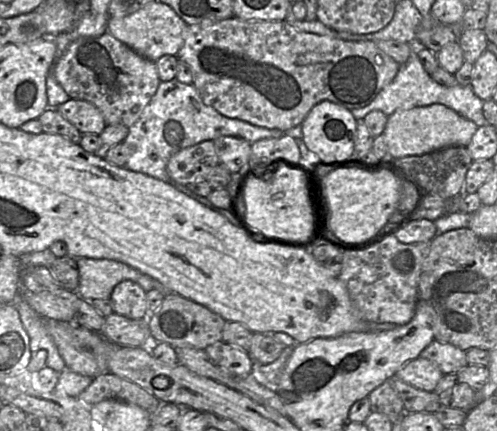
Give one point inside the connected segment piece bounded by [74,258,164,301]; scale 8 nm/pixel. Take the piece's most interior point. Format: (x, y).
(97, 277)

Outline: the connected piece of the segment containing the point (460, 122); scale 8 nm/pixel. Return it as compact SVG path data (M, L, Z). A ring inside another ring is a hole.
M442 104L414 107L395 111L388 116L383 132L388 154L397 159L405 156L423 155L450 146L466 147L478 126Z

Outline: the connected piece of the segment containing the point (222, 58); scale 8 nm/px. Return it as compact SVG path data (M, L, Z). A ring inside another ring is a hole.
M232 17L221 21L203 22L186 26L183 30L183 38L183 46L176 56L179 62L185 62L189 65L193 75L192 85L196 88L204 104L211 106L228 118L239 119L255 126L283 131L300 125L310 110L324 100L334 102L350 110L368 105L395 78L400 68L400 65L384 53L374 41L347 41L340 38L303 32L294 28L286 20L244 20Z

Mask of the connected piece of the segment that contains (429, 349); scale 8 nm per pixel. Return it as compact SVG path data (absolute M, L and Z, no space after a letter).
M433 340L433 342L422 351L420 357L433 362L444 375L456 374L468 365L464 350L436 340Z

